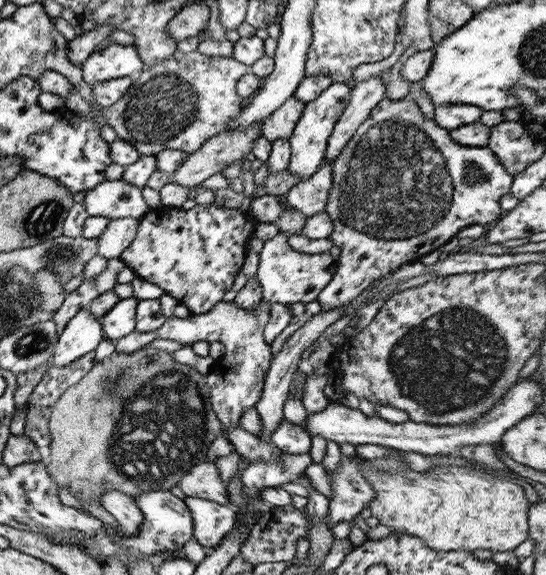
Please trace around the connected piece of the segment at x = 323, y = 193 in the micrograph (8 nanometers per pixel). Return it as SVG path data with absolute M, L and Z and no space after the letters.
M328 162L317 173L292 186L283 200L298 210L304 218L325 211L332 184L332 173L334 173L334 162L332 164Z

